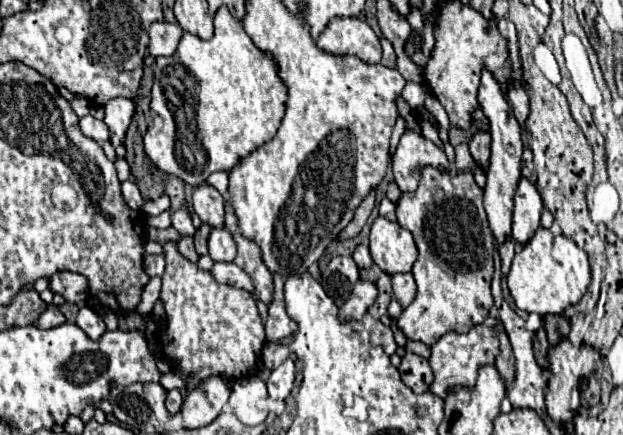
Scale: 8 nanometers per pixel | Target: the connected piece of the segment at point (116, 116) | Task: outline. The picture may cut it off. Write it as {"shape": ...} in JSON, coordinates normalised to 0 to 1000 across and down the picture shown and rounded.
{"shape":[[[178,228],[169,241],[169,287],[175,292],[175,324],[181,338],[191,338],[201,329],[201,306],[210,283],[210,269],[217,260],[217,241],[210,228]]]}

